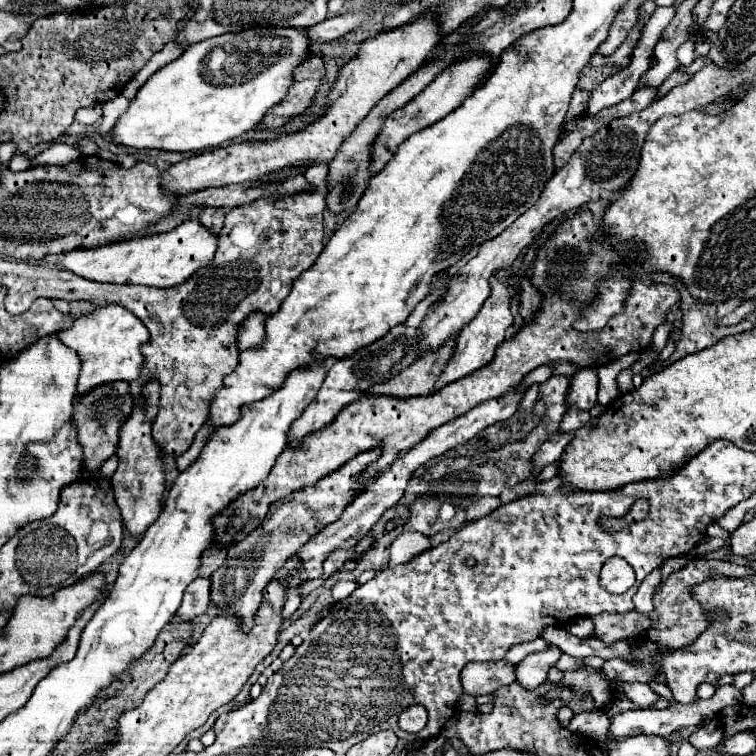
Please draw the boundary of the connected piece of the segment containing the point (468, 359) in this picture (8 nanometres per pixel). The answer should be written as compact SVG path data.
M497 275L491 279L491 295L489 299L483 303L481 311L475 315L473 321L469 321L463 329L461 329L461 335L457 335L457 349L449 361L449 365L445 367L443 375L439 377L437 385L435 385L435 391L445 387L447 383L453 383L469 373L473 373L475 369L487 365L493 355L495 355L495 347L505 339L505 329L513 323L513 315L509 311L509 303L511 303L511 295L509 295L509 287L497 279Z

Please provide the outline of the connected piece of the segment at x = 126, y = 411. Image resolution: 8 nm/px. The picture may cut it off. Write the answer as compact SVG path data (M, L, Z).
M103 383L101 387L93 387L89 395L81 395L73 407L73 427L77 429L77 439L83 449L83 469L89 475L97 475L101 465L117 451L119 443L119 429L125 419L133 413L133 399L129 395L129 383Z

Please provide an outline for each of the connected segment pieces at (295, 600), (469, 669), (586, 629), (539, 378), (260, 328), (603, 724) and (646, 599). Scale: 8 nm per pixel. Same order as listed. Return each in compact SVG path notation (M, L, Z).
M291 587L291 589L287 591L287 599L285 599L285 607L283 607L283 619L291 619L293 613L299 609L299 605L301 605L299 593L297 593L297 589Z
M487 661L487 663L467 663L461 671L461 683L463 683L463 693L471 695L471 697L479 697L479 695L489 695L495 693L499 687L505 687L509 683L515 681L515 665L507 663L507 661Z
M577 617L567 625L567 631L577 637L589 637L593 633L593 621L589 617Z
M541 365L541 367L537 367L533 373L529 373L523 381L521 381L521 385L525 387L529 387L529 385L533 385L533 383L543 383L543 381L547 381L551 377L551 367L549 365Z
M255 311L245 319L245 323L241 323L239 335L237 335L237 341L239 341L237 346L240 352L261 347L261 341L265 341L265 321L267 321L267 315Z
M591 711L591 713L579 713L569 723L567 729L571 733L581 733L585 737L593 737L597 741L607 741L607 729L611 721L607 719L605 711Z
M651 571L651 573L645 577L645 581L641 583L637 595L633 597L633 603L635 603L635 611L637 611L637 613L649 615L649 613L653 611L651 597L653 597L653 589L655 589L655 585L659 583L659 579L661 579L659 571Z

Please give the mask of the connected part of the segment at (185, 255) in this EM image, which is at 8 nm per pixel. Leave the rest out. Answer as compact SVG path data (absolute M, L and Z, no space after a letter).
M187 219L175 231L167 231L161 235L145 235L135 237L119 243L109 243L105 247L95 249L75 249L61 255L45 255L45 263L53 267L63 267L79 277L105 281L105 283L135 283L135 285L149 285L149 287L175 287L185 283L195 271L207 267L213 261L217 251L219 235L205 229L199 219Z

